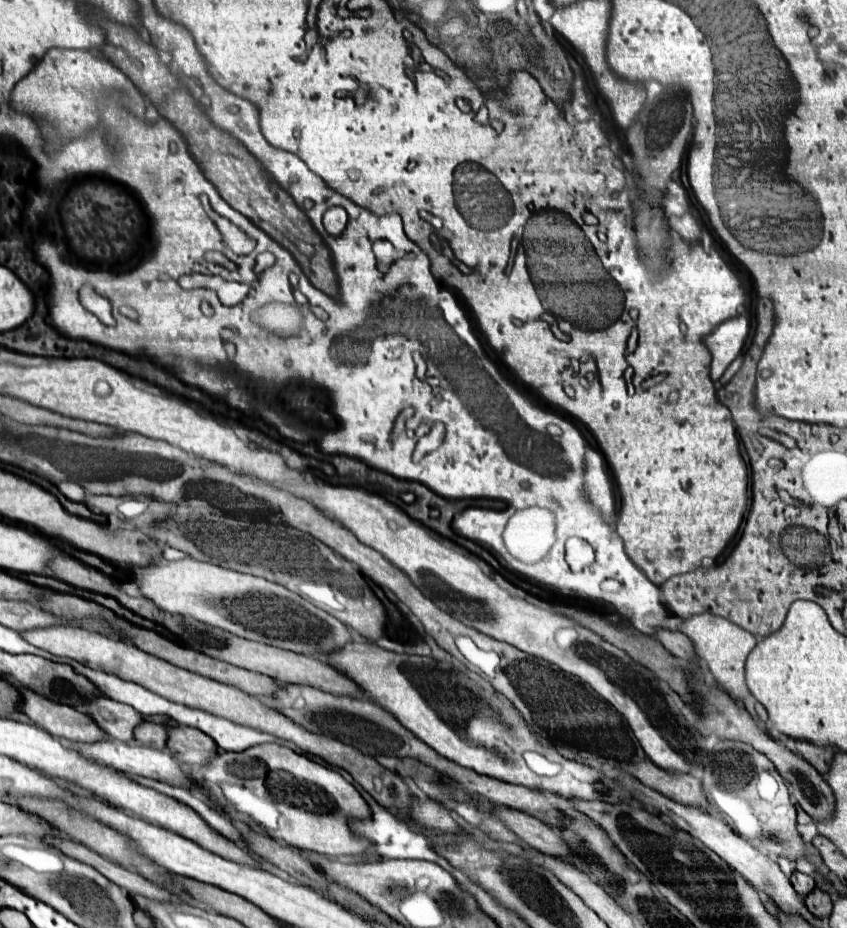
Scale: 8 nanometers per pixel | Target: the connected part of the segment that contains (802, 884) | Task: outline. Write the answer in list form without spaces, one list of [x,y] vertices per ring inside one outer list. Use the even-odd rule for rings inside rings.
[[[798,870],[790,876],[790,882],[792,882],[794,890],[796,890],[800,896],[806,896],[808,892],[812,892],[812,890],[814,890],[814,880],[812,880],[810,876],[806,876],[806,874],[802,874],[802,872],[798,872]]]

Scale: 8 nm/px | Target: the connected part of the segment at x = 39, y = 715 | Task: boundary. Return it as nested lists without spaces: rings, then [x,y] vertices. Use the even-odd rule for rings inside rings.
[[[30,688],[22,690],[22,714],[28,716],[36,726],[44,728],[56,738],[70,742],[98,742],[108,736],[90,720],[90,716],[46,696],[32,692]]]

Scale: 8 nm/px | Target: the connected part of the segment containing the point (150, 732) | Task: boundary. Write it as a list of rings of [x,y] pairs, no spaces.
[[[142,720],[142,724],[138,724],[138,728],[134,728],[134,738],[142,746],[156,748],[156,750],[166,750],[168,730],[162,724],[154,724],[150,720]]]

